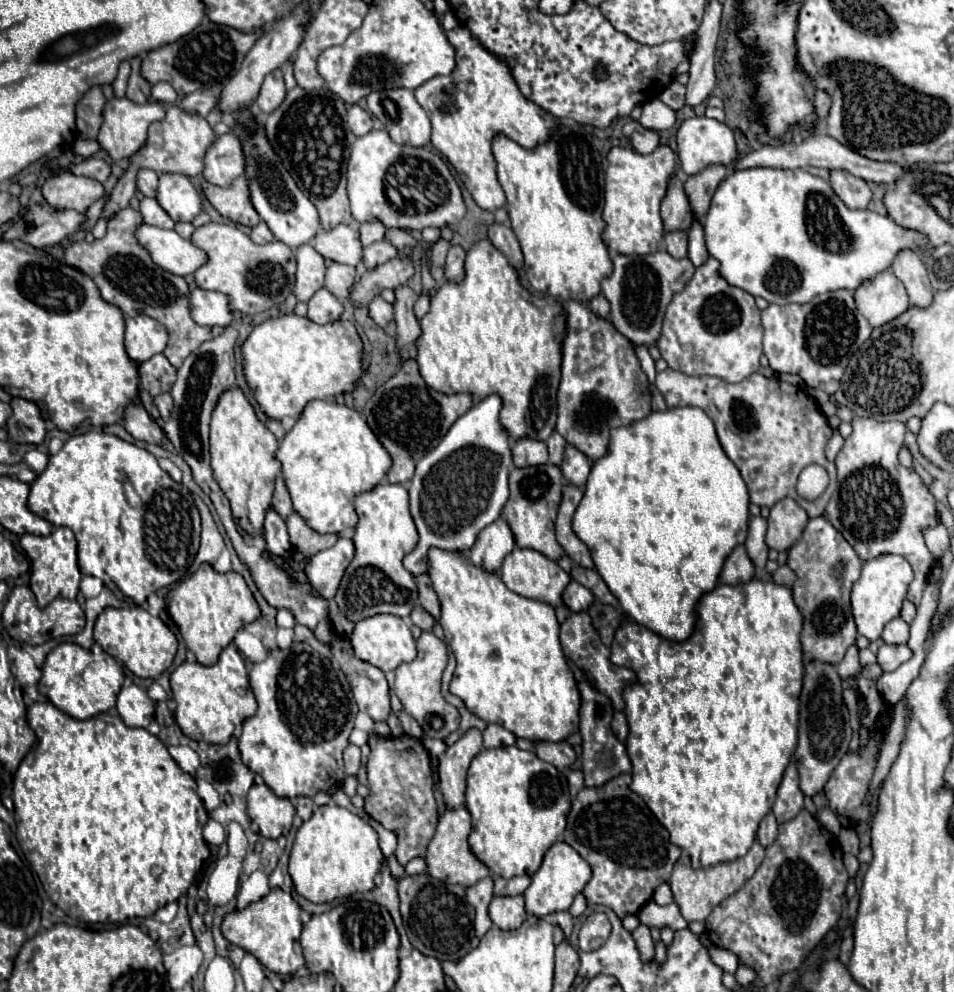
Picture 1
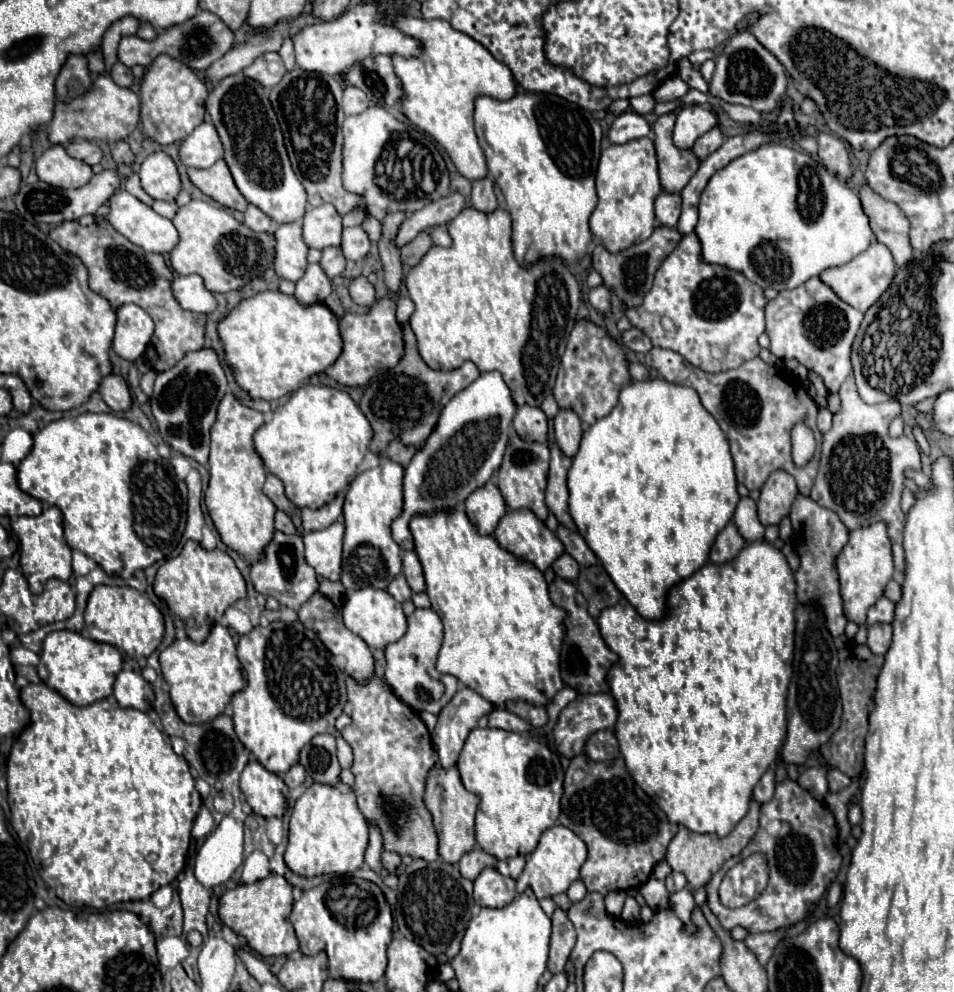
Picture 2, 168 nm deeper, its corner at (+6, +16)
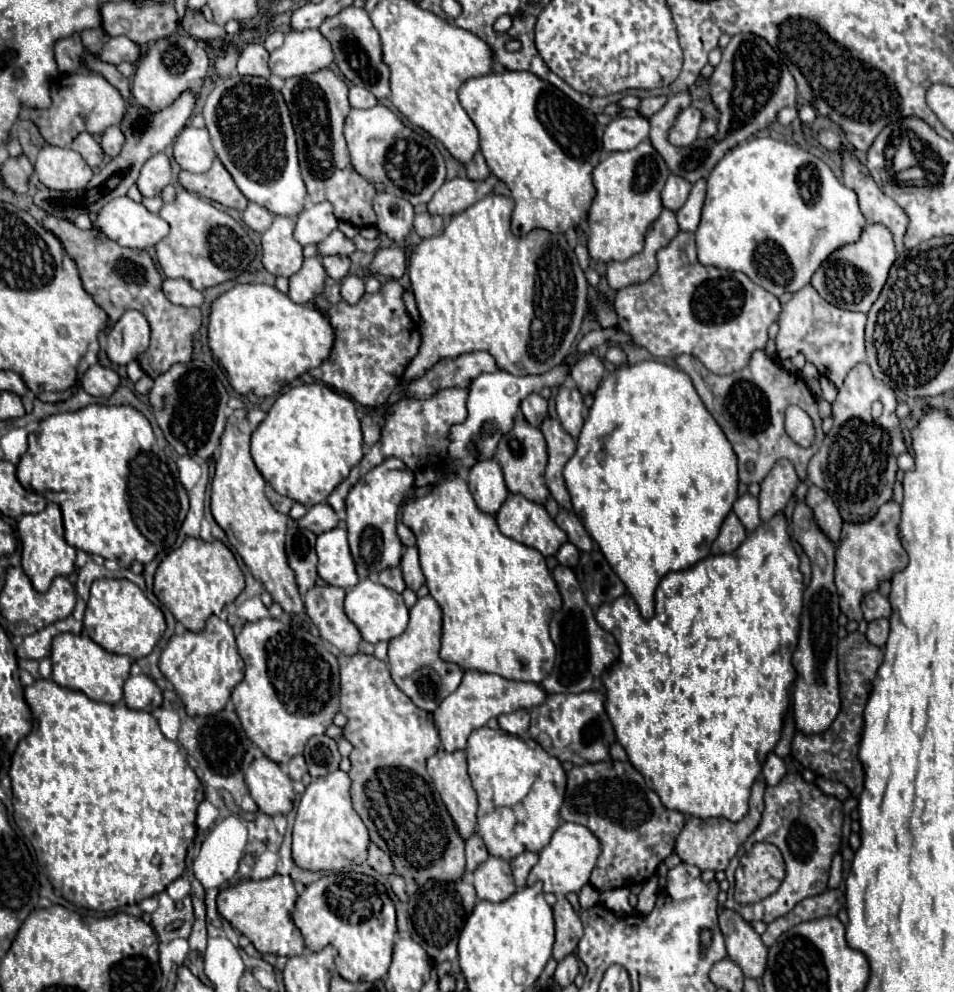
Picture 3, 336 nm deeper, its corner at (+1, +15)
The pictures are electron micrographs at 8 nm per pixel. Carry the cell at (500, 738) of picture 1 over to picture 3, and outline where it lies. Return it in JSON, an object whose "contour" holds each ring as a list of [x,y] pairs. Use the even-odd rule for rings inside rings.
{"contour":[[[519,709],[519,711],[513,711],[513,713],[505,713],[497,721],[499,721],[499,727],[503,731],[523,737],[523,735],[527,735],[527,729],[529,729],[529,711]]]}

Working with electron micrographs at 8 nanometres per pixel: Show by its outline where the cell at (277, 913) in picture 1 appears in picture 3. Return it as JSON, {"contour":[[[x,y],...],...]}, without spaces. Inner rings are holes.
{"contour":[[[273,875],[273,877],[261,879],[261,881],[247,879],[247,881],[237,883],[235,887],[221,889],[217,895],[217,911],[241,935],[245,935],[259,953],[293,957],[293,955],[301,955],[305,949],[303,935],[291,919],[295,899],[297,899],[297,891],[293,887],[291,877]]]}

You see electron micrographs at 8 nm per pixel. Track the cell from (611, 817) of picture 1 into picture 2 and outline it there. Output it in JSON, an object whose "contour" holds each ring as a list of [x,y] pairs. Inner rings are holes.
{"contour":[[[586,756],[572,758],[562,796],[560,824],[576,832],[588,846],[588,860],[580,870],[586,888],[600,894],[640,888],[652,874],[654,866],[664,860],[670,840],[678,826],[670,824],[662,808],[630,778],[624,760],[590,762]],[[582,770],[584,778],[574,782],[574,772]]]}

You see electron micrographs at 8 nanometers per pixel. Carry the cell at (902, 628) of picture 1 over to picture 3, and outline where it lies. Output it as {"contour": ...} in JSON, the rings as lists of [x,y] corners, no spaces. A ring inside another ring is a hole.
{"contour":[[[879,591],[867,593],[863,597],[863,615],[865,615],[867,621],[889,617],[891,615],[891,605],[889,605],[887,597],[883,597]]]}

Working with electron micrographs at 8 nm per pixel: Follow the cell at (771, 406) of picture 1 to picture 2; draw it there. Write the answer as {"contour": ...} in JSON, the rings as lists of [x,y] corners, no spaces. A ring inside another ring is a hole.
{"contour":[[[652,348],[644,356],[644,362],[652,372],[656,372],[666,382],[690,386],[698,392],[704,408],[714,416],[714,420],[718,422],[718,426],[728,438],[740,484],[744,484],[748,490],[760,490],[764,486],[764,480],[768,480],[772,472],[784,470],[798,480],[796,484],[800,494],[810,496],[812,484],[816,480],[816,472],[820,468],[822,434],[816,428],[818,406],[810,398],[810,394],[796,384],[798,380],[794,376],[782,374],[782,370],[778,370],[776,366],[768,366],[758,356],[740,364],[734,370],[726,370],[718,374],[704,372],[692,366],[680,354],[666,348]],[[798,422],[804,422],[808,424],[808,428],[812,428],[818,444],[812,462],[802,470],[798,470],[790,458],[790,446],[792,446],[790,432],[792,432],[792,424]]]}

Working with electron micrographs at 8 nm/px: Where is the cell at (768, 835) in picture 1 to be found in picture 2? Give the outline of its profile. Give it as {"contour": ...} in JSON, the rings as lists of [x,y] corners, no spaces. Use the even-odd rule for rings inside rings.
{"contour":[[[768,770],[768,772],[760,778],[758,786],[754,788],[754,800],[756,800],[758,804],[766,804],[768,800],[772,800],[774,788],[776,788],[776,782],[774,782],[774,770]]]}

